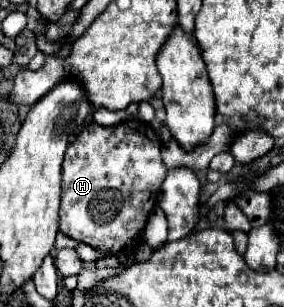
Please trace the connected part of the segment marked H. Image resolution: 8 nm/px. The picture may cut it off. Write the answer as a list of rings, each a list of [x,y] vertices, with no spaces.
[[[126,120],[118,126],[110,126],[110,128],[104,128],[96,122],[88,124],[72,144],[68,144],[68,150],[66,150],[66,156],[64,156],[64,164],[62,164],[62,200],[60,200],[60,232],[70,236],[72,240],[76,242],[84,242],[88,246],[92,246],[96,252],[100,254],[120,254],[122,250],[130,250],[134,252],[142,240],[142,232],[144,232],[144,226],[146,226],[146,220],[152,212],[152,208],[156,206],[156,200],[158,200],[158,192],[160,192],[160,186],[162,186],[162,180],[166,176],[166,170],[162,166],[162,156],[160,156],[160,148],[162,148],[162,142],[158,140],[156,132],[146,124],[146,122],[140,122],[140,120]]]

